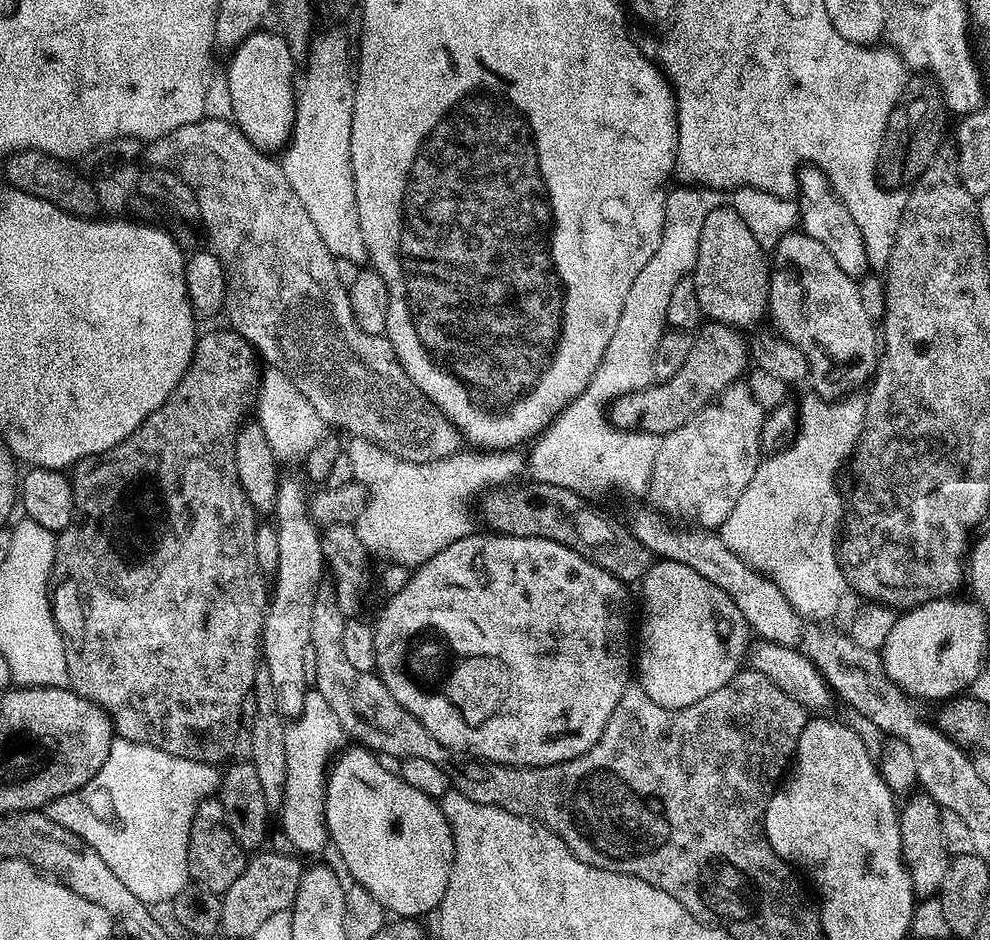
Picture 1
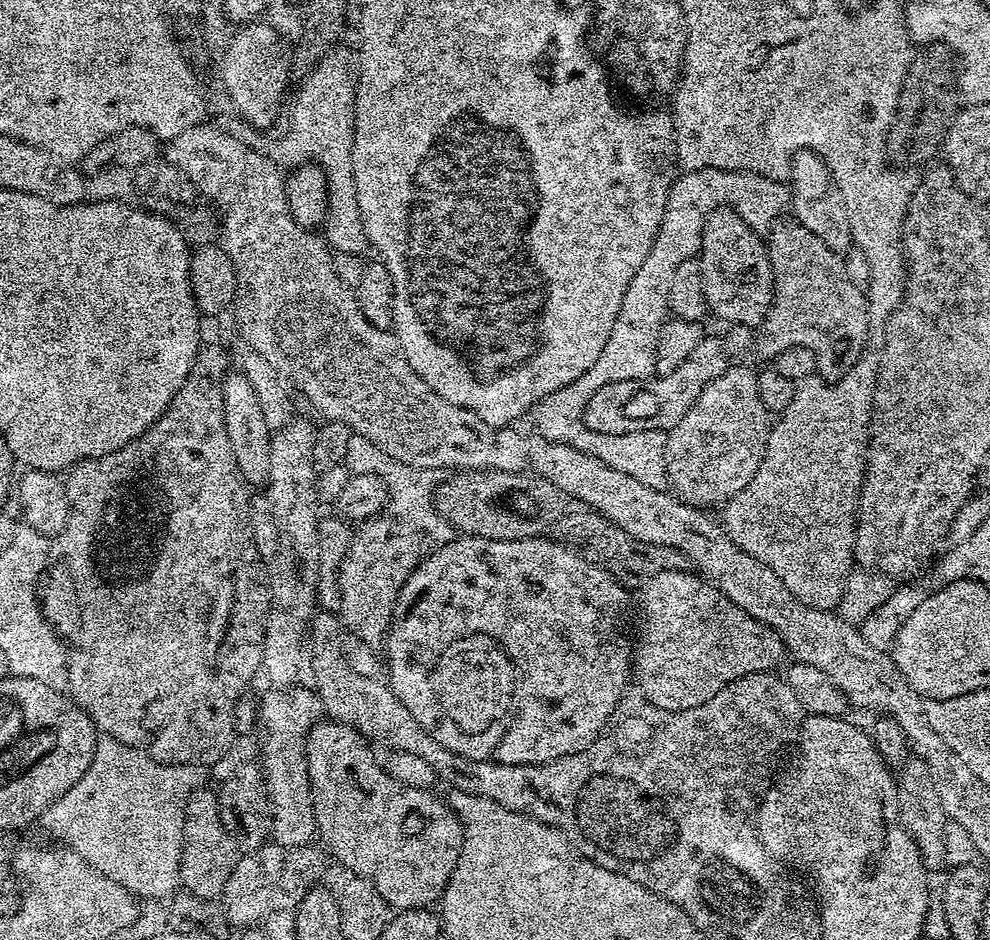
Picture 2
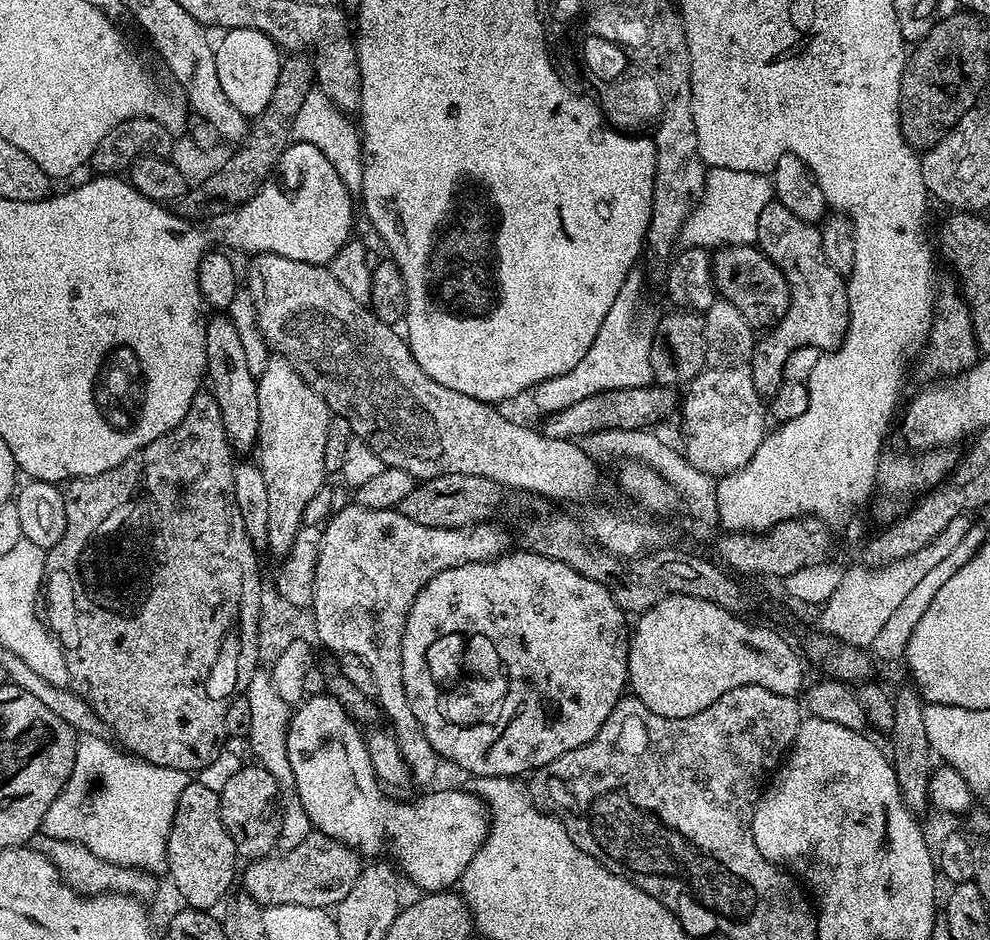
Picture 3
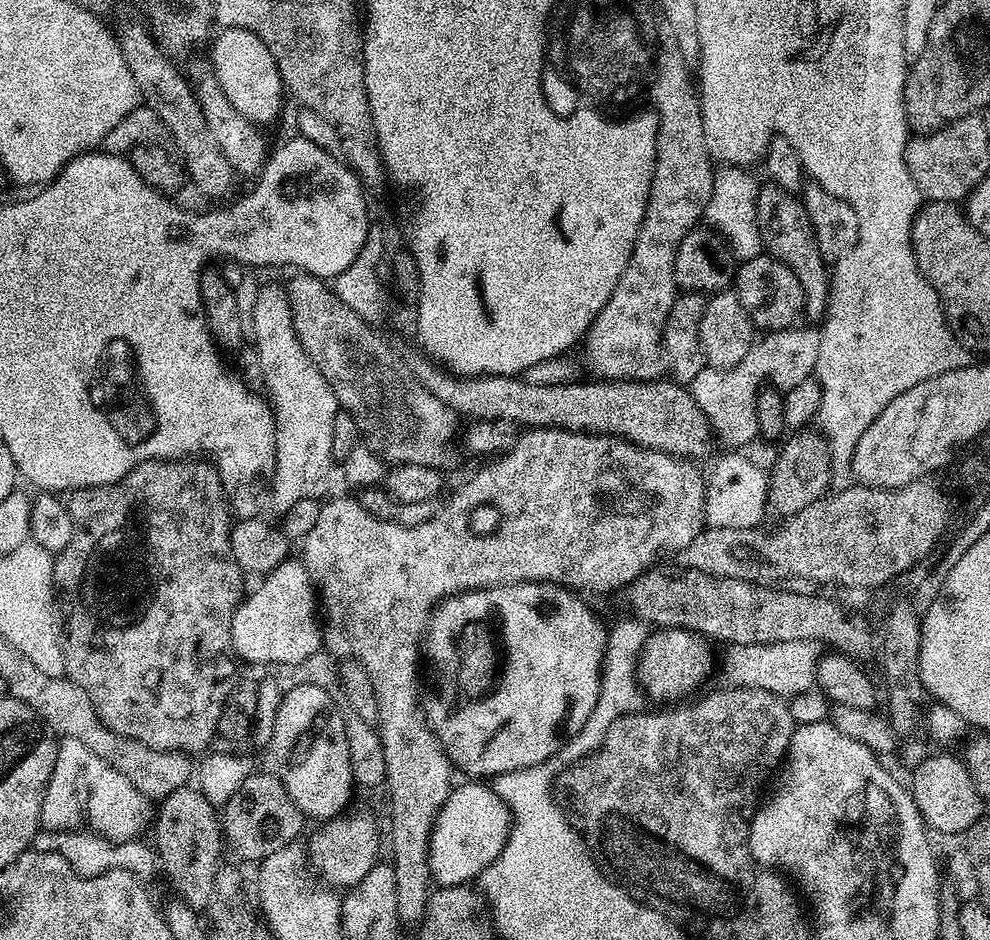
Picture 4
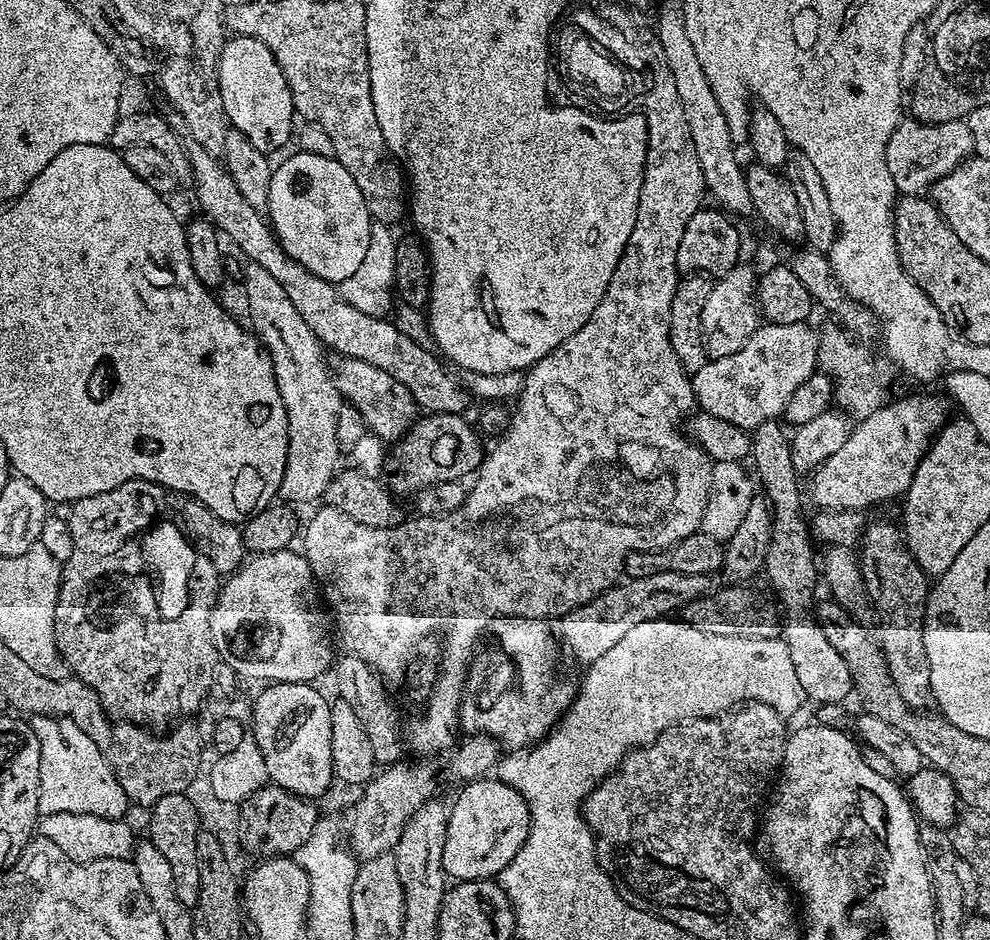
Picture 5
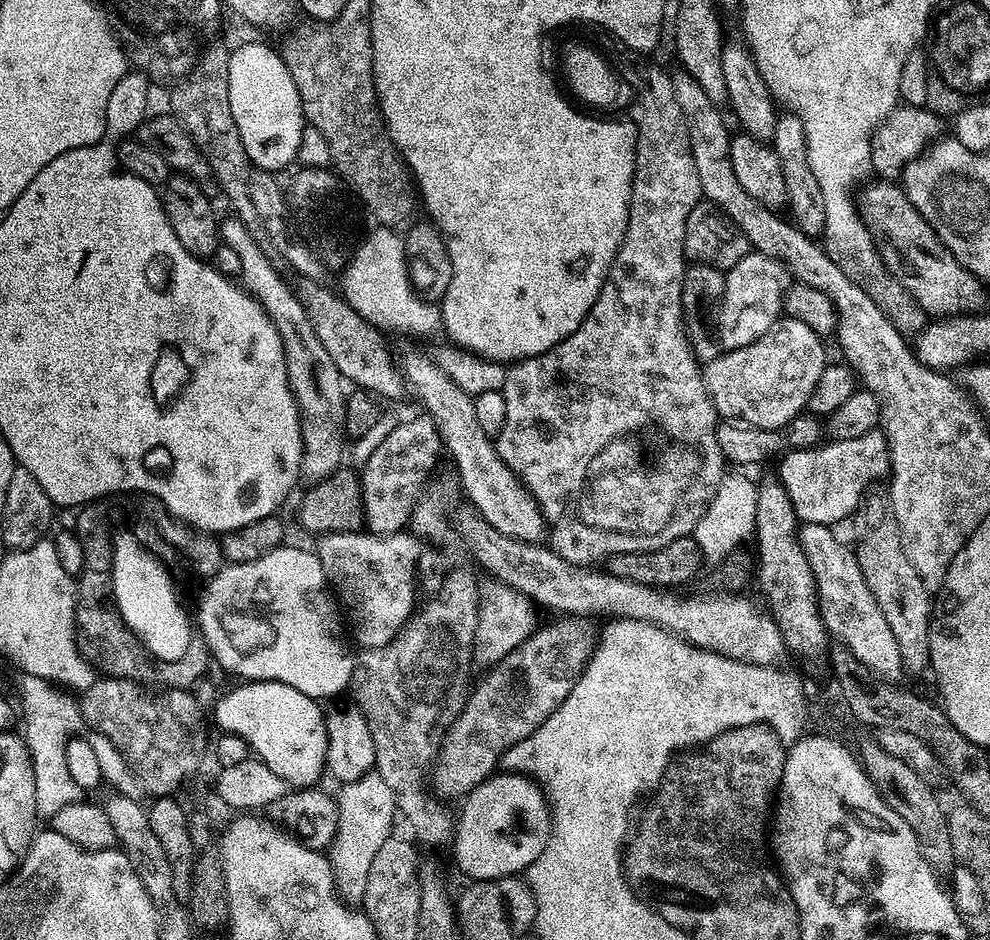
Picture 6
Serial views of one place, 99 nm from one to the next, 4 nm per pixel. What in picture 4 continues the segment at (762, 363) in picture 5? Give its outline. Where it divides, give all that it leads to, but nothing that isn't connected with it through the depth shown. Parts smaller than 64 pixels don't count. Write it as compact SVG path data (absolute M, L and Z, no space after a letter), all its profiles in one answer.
M793 326L771 335L771 338L751 347L742 362L732 369L714 369L704 367L694 378L690 391L694 402L706 414L712 435L717 441L725 444L725 449L740 450L752 439L757 439L758 431L755 418L756 395L766 382L785 392L808 380L816 369L818 349L821 346L820 334L817 329Z

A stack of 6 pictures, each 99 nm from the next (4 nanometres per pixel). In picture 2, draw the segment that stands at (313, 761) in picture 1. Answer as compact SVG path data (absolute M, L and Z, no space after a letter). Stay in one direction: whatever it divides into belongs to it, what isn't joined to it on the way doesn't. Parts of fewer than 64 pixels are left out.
M300 687L284 691L268 690L260 704L264 737L260 740L259 759L262 761L264 784L268 787L268 804L272 807L271 839L291 848L307 848L318 836L312 809L312 786L308 783L308 756L304 746L308 743L308 731L321 719L322 709L313 689Z

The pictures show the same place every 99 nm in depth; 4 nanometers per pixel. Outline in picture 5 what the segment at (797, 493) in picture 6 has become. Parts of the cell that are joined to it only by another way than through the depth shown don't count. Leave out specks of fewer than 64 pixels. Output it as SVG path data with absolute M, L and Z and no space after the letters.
M904 396L893 404L888 402L874 409L865 420L859 421L849 431L846 443L811 473L815 507L820 510L865 510L871 504L880 504L895 496L903 497L920 459L949 419L949 401L940 396Z

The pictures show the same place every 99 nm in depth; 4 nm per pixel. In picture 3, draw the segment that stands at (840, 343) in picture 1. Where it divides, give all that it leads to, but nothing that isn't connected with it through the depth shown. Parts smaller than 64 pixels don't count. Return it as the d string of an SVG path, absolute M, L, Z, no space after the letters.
M778 202L767 204L758 217L758 238L756 239L760 251L770 258L782 270L786 282L790 286L790 306L786 314L773 324L767 334L761 335L755 341L750 363L750 378L754 378L754 390L761 398L770 398L778 390L782 383L784 363L788 356L796 348L814 348L821 353L830 352L833 348L839 348L840 343L846 338L846 330L850 322L850 310L848 309L848 286L845 277L840 276L830 262L826 262L826 254L822 250L822 238L820 229L816 224L808 224L802 218L798 218L786 206Z

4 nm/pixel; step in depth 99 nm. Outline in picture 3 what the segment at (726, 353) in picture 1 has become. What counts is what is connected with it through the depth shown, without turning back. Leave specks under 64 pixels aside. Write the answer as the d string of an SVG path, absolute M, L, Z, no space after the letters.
M649 386L646 388L616 388L612 391L596 393L592 397L582 398L574 402L569 408L561 412L553 412L542 425L545 436L555 440L572 440L573 438L587 438L595 432L605 430L640 430L651 420L660 420L672 411L677 411L678 396L668 386Z

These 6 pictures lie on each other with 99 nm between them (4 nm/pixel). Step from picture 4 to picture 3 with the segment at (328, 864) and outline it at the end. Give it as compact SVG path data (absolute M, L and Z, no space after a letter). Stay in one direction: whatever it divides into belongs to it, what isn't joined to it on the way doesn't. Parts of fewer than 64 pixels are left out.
M313 830L302 842L302 846L294 846L294 850L289 852L280 852L266 856L262 860L251 861L247 865L248 869L243 869L242 880L244 876L243 891L261 906L306 906L314 908L331 909L340 904L346 894L350 894L354 882L358 882L358 874L362 867L361 853L355 852L353 848L347 848L342 842L330 838L326 834Z

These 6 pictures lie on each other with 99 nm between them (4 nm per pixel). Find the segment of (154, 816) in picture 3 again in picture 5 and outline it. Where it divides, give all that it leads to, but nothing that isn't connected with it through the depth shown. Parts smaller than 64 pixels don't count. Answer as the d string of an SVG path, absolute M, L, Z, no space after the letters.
M38 716L31 725L40 743L40 816L77 812L121 819L130 808L130 801L96 743L64 716Z

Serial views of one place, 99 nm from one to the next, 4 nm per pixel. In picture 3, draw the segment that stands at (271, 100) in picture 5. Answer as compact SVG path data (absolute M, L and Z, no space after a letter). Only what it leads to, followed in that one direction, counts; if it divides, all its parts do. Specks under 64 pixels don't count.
M229 28L223 33L220 45L215 45L218 79L230 102L247 118L262 114L274 86L282 59L281 49L266 34L249 28Z

